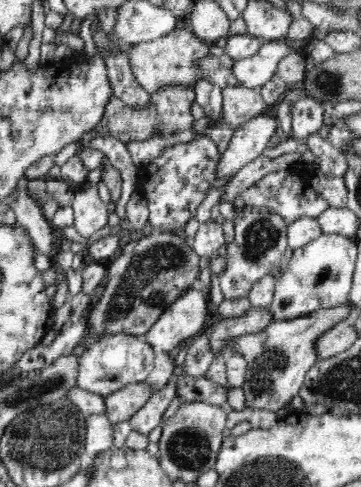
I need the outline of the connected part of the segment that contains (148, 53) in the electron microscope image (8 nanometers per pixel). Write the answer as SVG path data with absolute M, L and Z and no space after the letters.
M185 23L180 24L174 31L170 32L168 36L152 40L150 42L142 42L135 44L132 49L129 50L127 57L129 58L130 68L136 82L149 93L154 92L160 86L168 83L189 83L196 82L197 74L195 74L195 63L196 59L199 59L202 55L208 53L208 47L210 44L206 43L195 37L191 33L190 29Z

